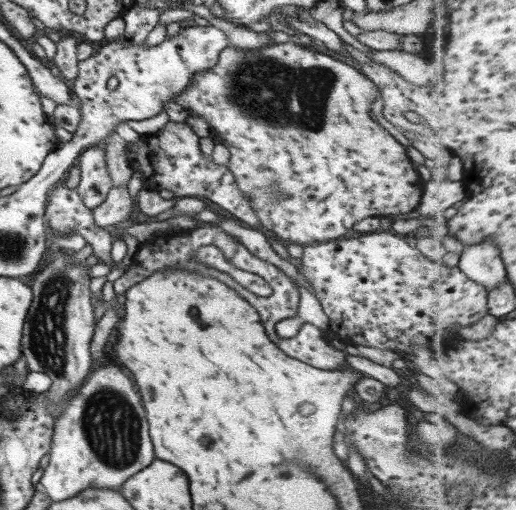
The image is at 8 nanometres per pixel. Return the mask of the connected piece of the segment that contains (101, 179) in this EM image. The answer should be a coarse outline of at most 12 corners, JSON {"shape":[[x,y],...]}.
{"shape":[[89,147],[78,156],[80,180],[74,190],[92,210],[112,186],[104,148]]}

